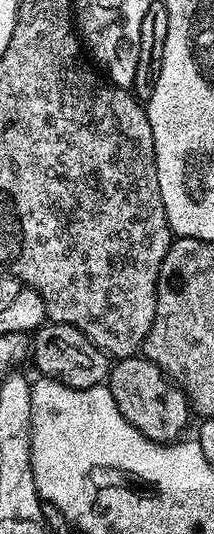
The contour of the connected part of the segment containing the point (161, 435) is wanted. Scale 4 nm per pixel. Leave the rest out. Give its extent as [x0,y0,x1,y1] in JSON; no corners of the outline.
[108,355,192,443]

